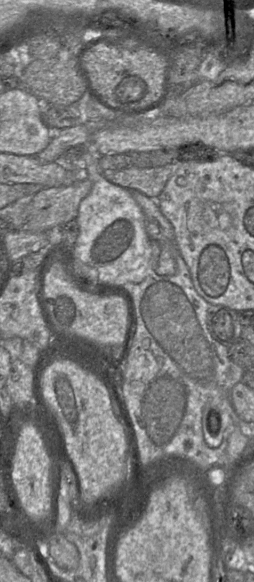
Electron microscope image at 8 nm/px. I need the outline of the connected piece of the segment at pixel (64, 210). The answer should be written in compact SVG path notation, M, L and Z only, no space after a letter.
M89 179L68 186L46 187L31 197L31 215L20 230L46 232L52 227L76 219L82 199L91 191Z

